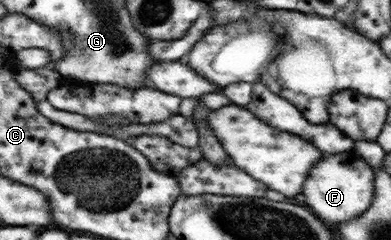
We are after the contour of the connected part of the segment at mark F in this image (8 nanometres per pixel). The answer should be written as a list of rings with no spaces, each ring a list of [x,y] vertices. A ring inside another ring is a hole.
[[[354,149],[343,154],[331,154],[317,164],[313,176],[309,176],[309,184],[305,184],[303,196],[307,198],[307,206],[317,212],[317,216],[327,222],[347,222],[361,216],[373,202],[375,196],[375,173],[372,166]]]

